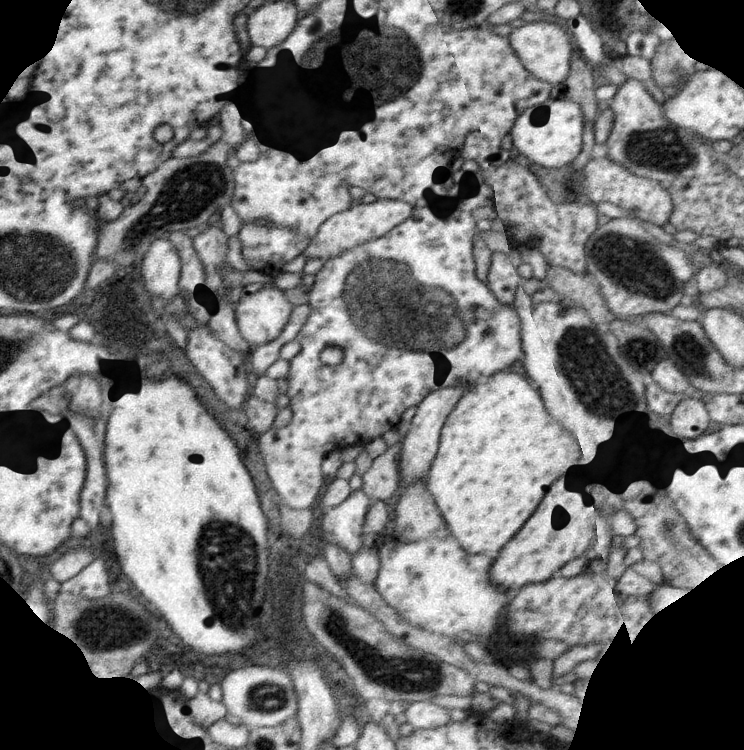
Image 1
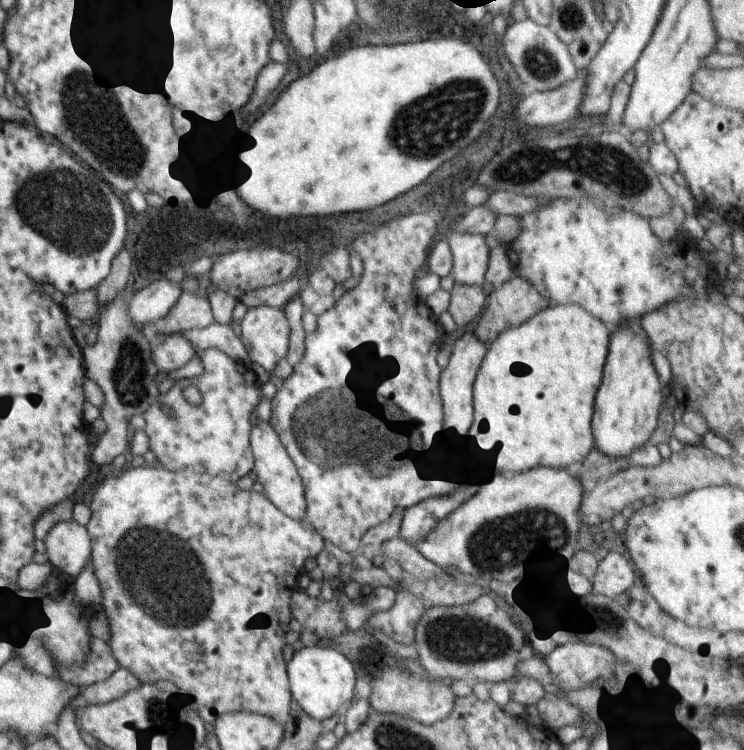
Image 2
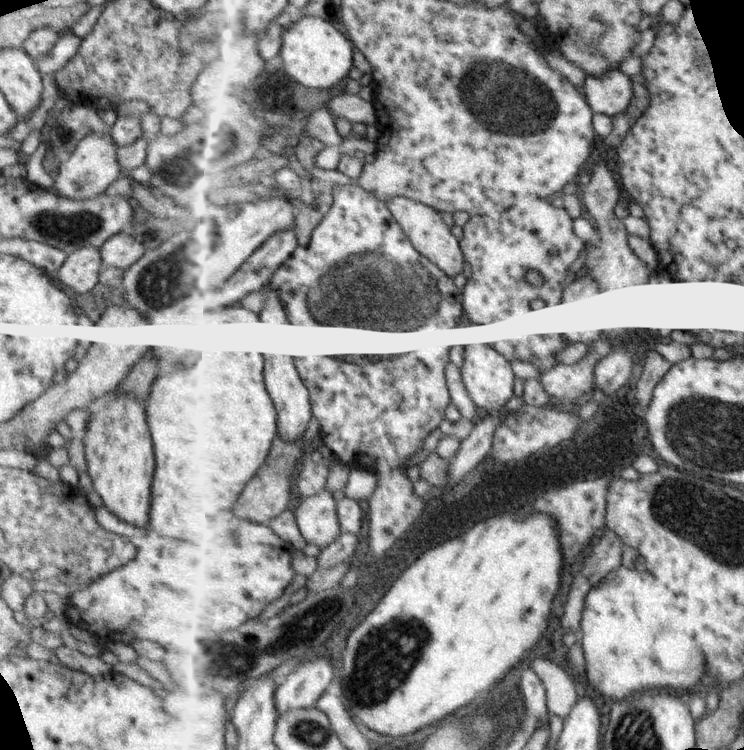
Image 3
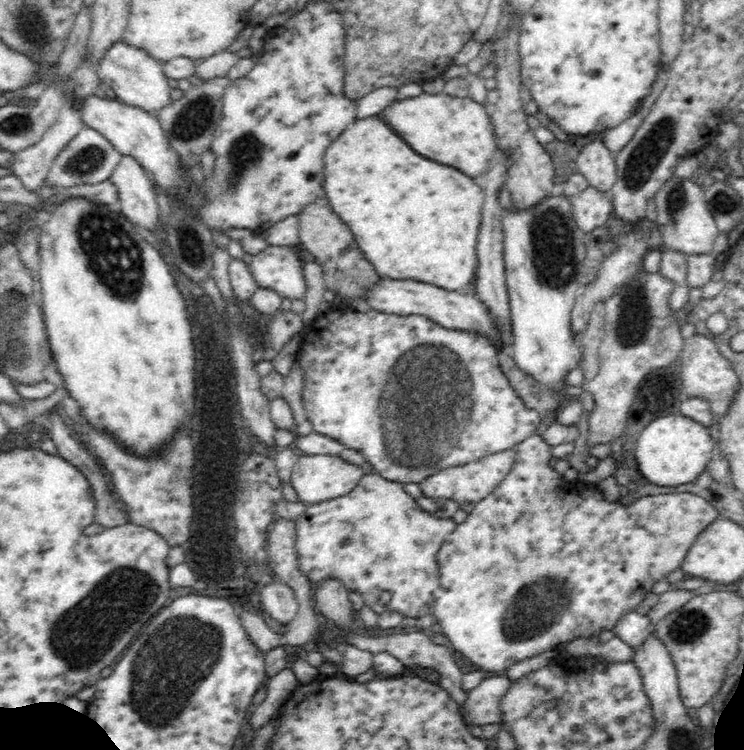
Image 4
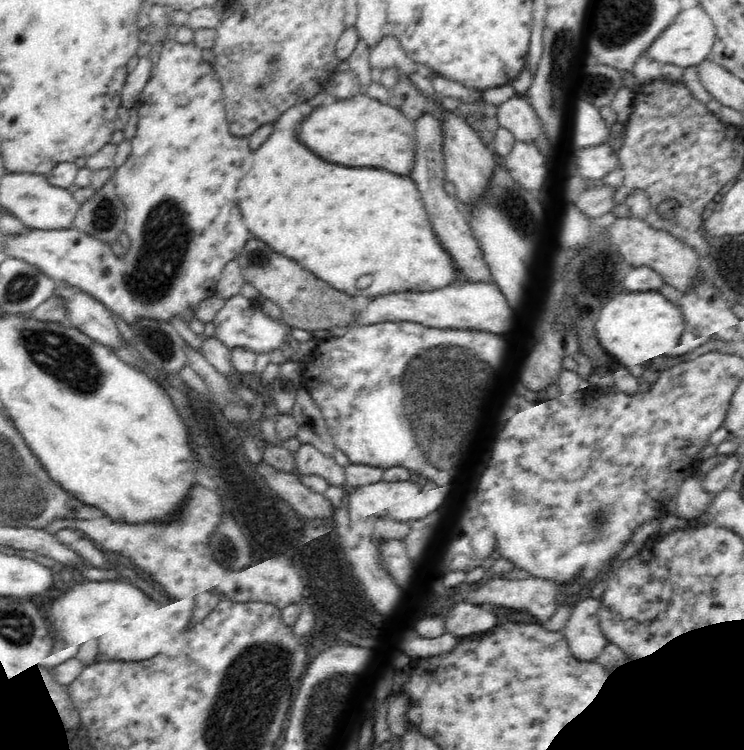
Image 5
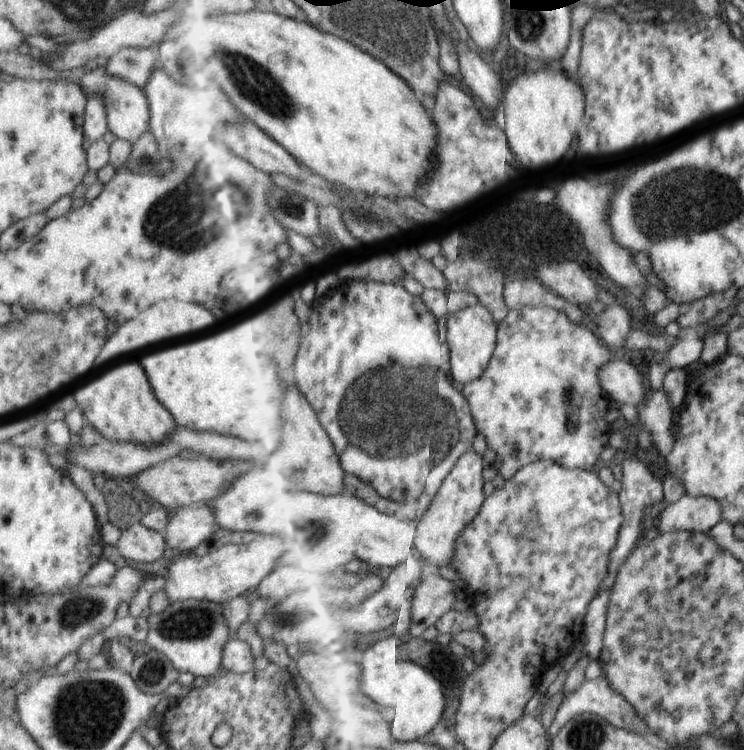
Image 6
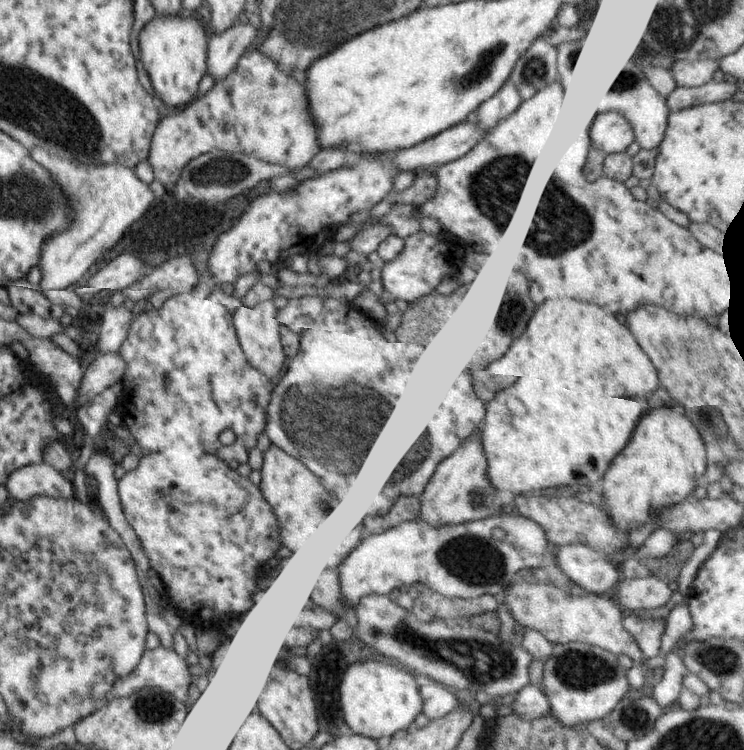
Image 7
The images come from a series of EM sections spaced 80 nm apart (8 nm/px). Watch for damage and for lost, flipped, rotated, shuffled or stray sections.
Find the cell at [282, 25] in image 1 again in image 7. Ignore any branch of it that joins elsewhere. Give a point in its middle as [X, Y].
[39, 480]

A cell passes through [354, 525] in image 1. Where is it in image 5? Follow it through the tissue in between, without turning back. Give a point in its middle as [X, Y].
[252, 327]

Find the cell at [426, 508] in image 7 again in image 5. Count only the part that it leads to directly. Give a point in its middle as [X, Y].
[479, 304]

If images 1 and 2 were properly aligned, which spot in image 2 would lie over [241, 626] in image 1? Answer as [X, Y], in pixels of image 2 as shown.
[469, 96]

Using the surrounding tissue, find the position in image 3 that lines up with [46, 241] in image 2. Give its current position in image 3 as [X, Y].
[725, 400]

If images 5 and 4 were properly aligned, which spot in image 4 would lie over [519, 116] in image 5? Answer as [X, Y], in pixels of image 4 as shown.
[597, 167]

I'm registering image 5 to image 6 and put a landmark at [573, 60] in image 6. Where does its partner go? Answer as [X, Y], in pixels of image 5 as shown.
[103, 653]

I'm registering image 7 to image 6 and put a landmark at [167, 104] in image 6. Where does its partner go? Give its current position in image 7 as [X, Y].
[552, 106]

